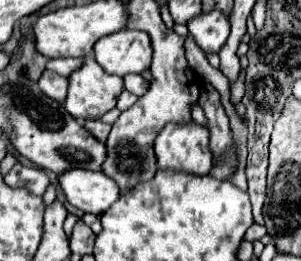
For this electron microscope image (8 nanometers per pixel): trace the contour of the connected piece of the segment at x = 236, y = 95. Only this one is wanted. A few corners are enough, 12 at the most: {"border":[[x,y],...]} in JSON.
{"border":[[241,69],[238,81],[230,86],[230,101],[239,102],[244,96],[246,71]]}

